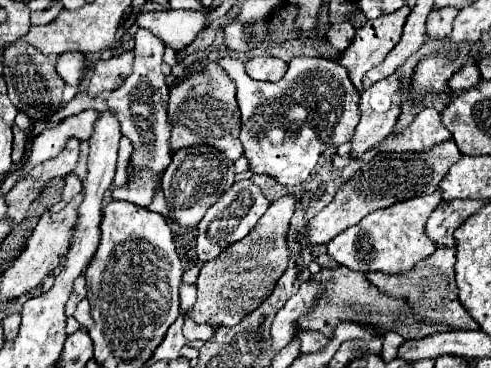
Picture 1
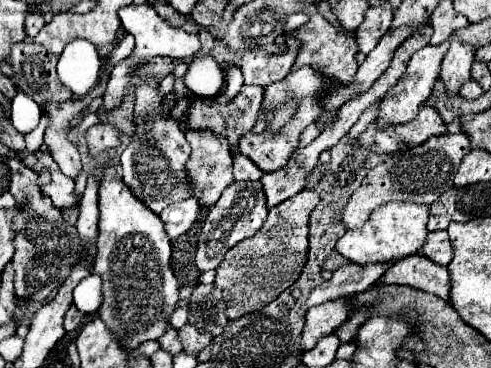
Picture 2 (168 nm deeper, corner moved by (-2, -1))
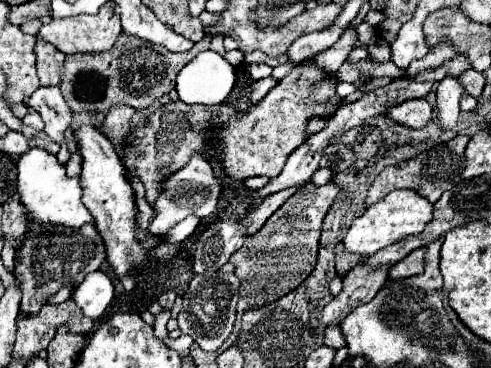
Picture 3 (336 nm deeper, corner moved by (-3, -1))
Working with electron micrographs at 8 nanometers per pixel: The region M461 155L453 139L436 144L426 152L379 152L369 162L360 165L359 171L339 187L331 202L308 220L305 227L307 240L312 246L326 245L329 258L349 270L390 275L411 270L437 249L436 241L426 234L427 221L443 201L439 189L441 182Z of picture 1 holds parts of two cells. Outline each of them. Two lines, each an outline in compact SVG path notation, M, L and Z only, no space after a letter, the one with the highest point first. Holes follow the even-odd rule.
M453 139L436 144L426 152L379 152L369 162L360 165L359 171L339 187L331 202L308 220L305 227L307 240L312 246L326 245L332 238L358 224L364 216L375 210L421 196L423 193L435 192L453 163L461 159L461 155Z
M442 190L396 202L392 206L375 210L364 216L358 224L347 228L326 244L331 260L349 270L358 272L384 272L403 274L420 260L426 260L437 249L436 241L426 234L426 225L431 213L443 201Z

